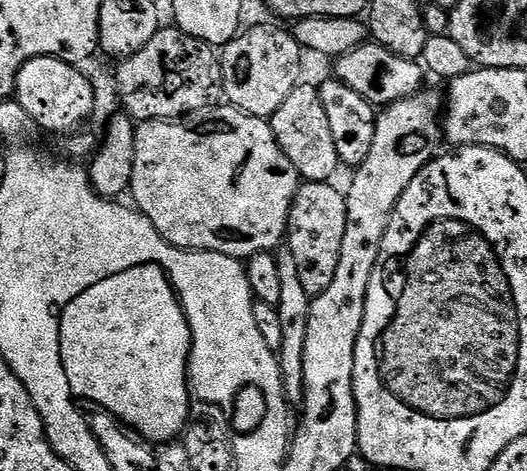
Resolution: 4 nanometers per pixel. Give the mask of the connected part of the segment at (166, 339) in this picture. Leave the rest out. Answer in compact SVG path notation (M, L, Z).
M135 265L123 272L112 271L80 290L60 313L59 351L73 397L103 403L111 417L132 422L131 429L145 441L166 444L187 429L192 401L187 378L192 330L180 299L160 266Z

